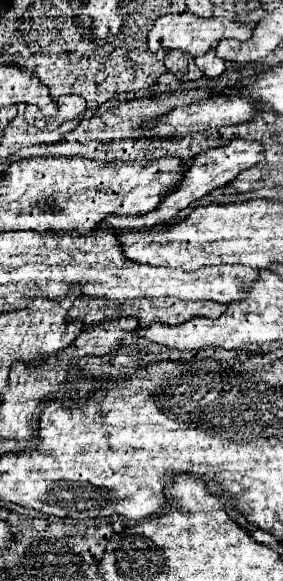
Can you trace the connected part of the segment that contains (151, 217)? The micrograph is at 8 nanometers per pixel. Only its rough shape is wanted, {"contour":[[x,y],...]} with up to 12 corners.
{"contour":[[233,140],[187,166],[175,194],[143,216],[107,216],[99,228],[151,230],[263,160]]}

